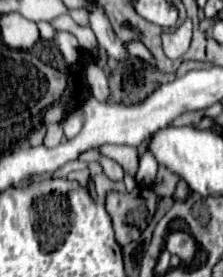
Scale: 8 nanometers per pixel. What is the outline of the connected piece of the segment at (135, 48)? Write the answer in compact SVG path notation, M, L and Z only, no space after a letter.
M130 42L130 44L126 44L126 48L128 48L130 54L134 54L134 56L140 58L140 60L144 60L146 64L152 64L152 68L156 68L156 60L154 60L152 54L144 48L144 44L140 44L140 42Z

